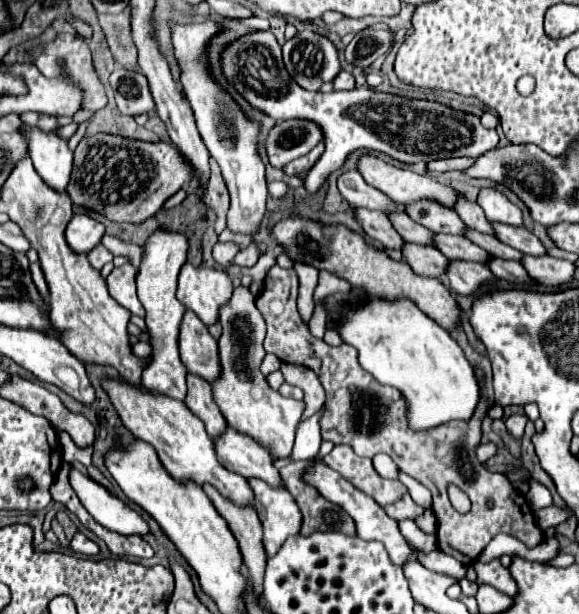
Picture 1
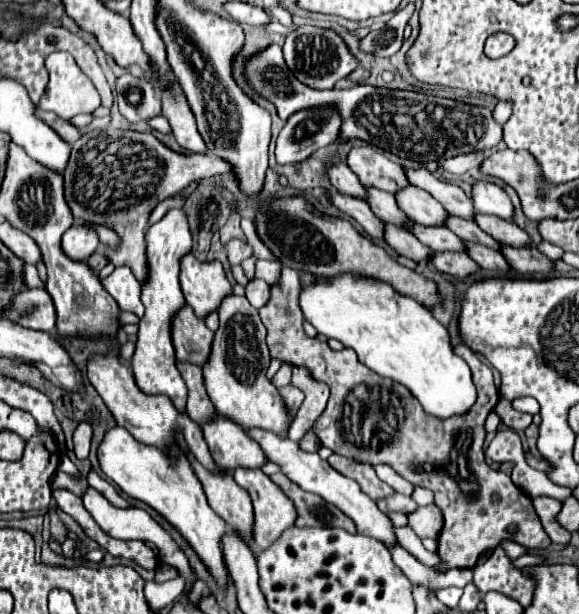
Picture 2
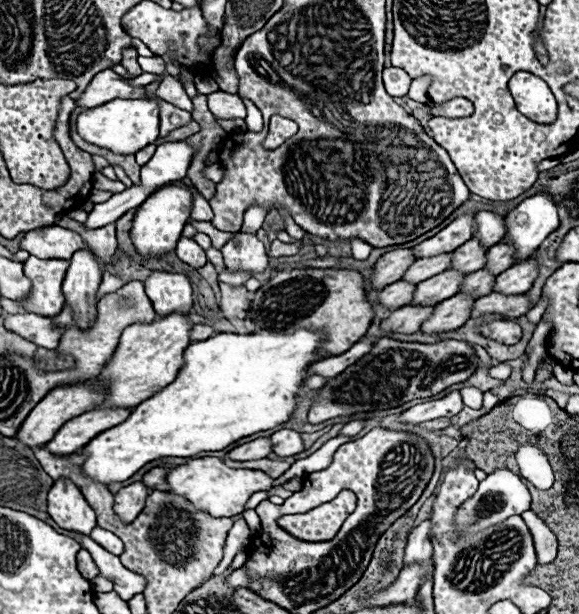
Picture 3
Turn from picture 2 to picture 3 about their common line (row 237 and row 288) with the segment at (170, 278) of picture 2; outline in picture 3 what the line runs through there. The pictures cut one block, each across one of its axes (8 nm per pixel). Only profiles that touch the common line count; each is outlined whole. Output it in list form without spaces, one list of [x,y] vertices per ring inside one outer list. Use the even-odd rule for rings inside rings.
[[[154,272],[148,280],[146,280],[146,294],[154,304],[154,310],[158,316],[166,316],[166,314],[188,314],[192,308],[192,286],[188,282],[188,278],[184,274],[170,274],[170,272]]]

